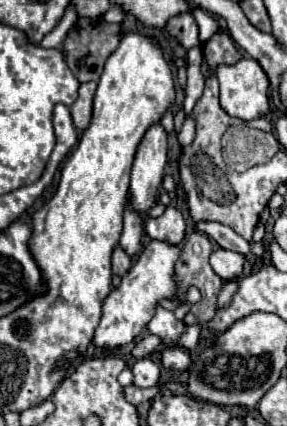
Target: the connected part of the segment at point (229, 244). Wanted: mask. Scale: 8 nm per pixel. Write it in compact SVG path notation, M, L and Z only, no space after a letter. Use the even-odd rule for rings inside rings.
M196 221L196 229L206 233L222 249L232 249L232 251L238 251L238 253L244 253L244 255L250 253L250 243L246 239L242 239L228 225L222 225L218 221Z

